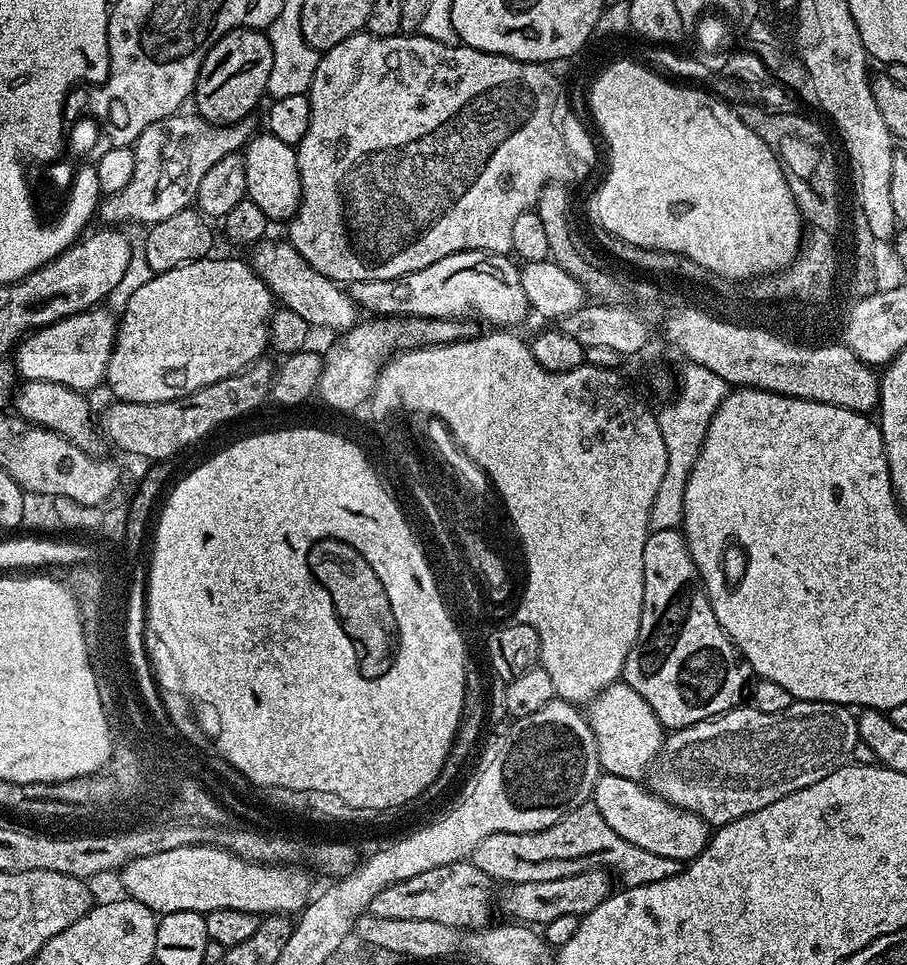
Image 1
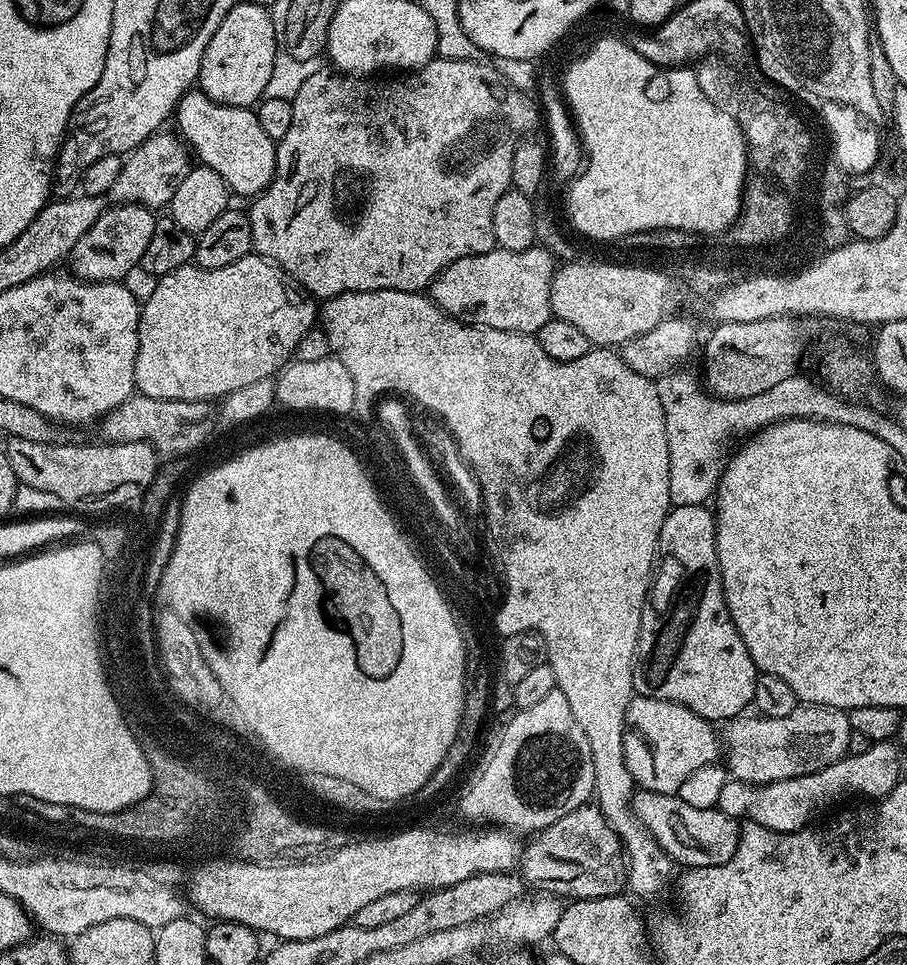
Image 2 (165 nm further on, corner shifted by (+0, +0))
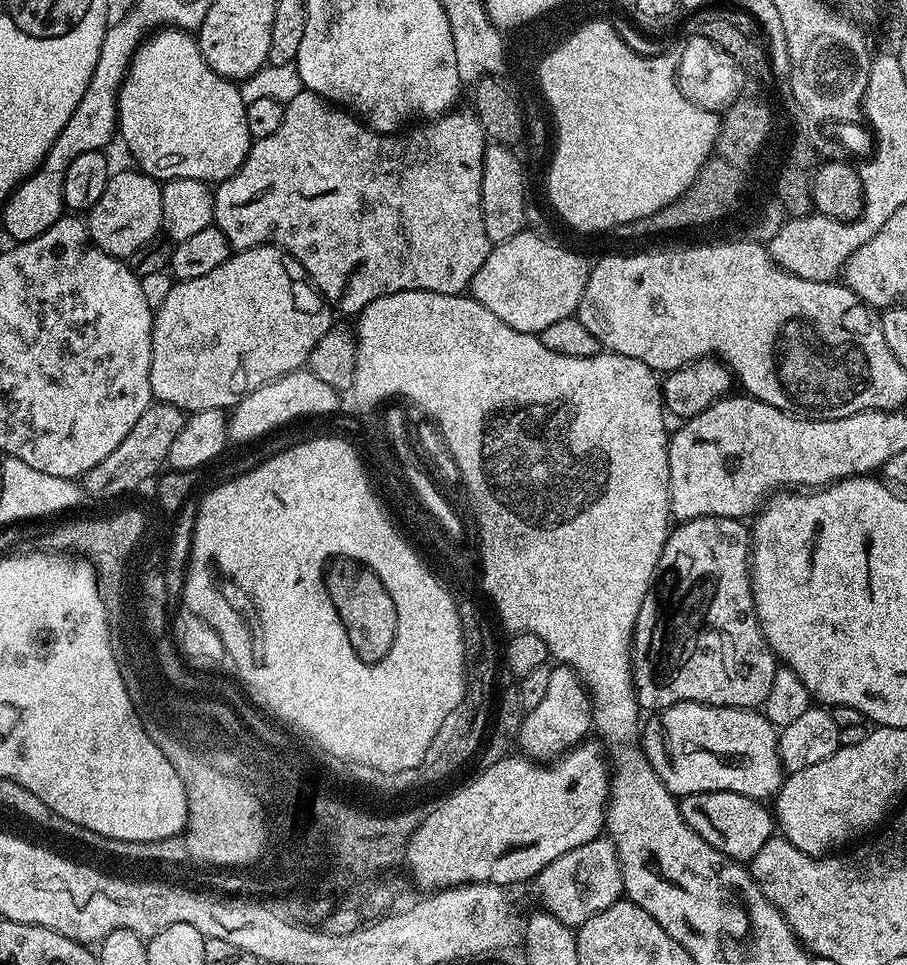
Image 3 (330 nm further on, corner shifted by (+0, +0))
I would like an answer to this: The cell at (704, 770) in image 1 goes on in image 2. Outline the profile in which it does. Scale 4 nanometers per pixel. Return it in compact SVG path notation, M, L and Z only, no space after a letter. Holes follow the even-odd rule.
M798 706L794 710L794 714L786 714L786 718L770 718L769 716L761 716L759 714L741 715L739 718L733 719L731 723L727 725L728 728L725 732L722 732L722 740L726 745L726 756L728 752L728 768L730 771L731 779L741 780L747 784L773 784L774 782L782 782L786 778L798 778L802 774L814 774L818 770L822 770L826 766L830 766L834 762L841 760L848 752L848 743L850 742L850 734L852 733L852 727L848 721L848 712L839 708L822 708L819 706Z

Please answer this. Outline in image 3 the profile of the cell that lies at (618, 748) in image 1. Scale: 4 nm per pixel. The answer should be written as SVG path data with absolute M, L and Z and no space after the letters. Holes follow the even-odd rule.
M682 702L659 709L653 716L656 717L649 724L643 725L642 747L652 769L656 771L658 778L662 778L673 796L679 798L699 792L733 792L764 802L775 797L776 791L783 784L786 773L780 762L778 729L766 719L763 711L750 708L715 708L712 704Z

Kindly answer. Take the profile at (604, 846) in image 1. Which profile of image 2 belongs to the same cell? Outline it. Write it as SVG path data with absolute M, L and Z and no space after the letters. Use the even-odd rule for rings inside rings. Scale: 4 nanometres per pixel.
M595 803L570 810L566 818L558 818L558 822L546 826L529 840L532 841L523 849L518 865L525 885L533 884L536 887L533 889L572 900L618 896L625 891L628 869L624 846Z

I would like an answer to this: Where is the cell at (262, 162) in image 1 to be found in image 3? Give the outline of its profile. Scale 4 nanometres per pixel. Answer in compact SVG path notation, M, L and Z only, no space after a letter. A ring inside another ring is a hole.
M167 27L153 31L133 54L128 72L124 75L124 85L120 88L120 97L117 100L116 123L118 125L119 139L124 139L124 144L128 147L129 154L136 159L135 167L161 182L177 180L178 178L194 178L205 182L219 182L230 178L240 169L242 162L246 162L246 154L254 143L250 130L246 126L246 104L239 87L233 81L222 78L217 72L210 70L210 66L206 66L206 58L202 58L202 50L197 37L191 31L178 28Z

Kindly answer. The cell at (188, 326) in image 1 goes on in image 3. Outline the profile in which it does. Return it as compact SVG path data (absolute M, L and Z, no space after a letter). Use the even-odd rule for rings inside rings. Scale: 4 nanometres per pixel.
M260 244L257 248L236 252L229 256L226 262L222 262L222 266L218 266L218 270L214 270L202 278L190 278L173 283L170 294L166 294L166 302L162 302L162 306L155 309L152 318L152 357L150 358L152 395L161 404L178 406L185 414L215 408L231 410L246 393L258 390L262 385L277 380L279 376L301 371L307 365L310 350L314 350L314 346L318 346L318 338L322 338L322 334L326 334L326 330L330 330L333 322L334 312L328 301L317 292L315 284L304 273L303 266L289 252L283 252L275 244Z

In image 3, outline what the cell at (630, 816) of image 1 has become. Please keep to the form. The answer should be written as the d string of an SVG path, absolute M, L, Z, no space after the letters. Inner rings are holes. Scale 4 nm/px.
M699 792L679 797L680 813L686 818L686 826L698 834L714 850L726 854L732 860L751 862L758 850L774 835L774 816L767 803L751 800L748 796L733 792Z

